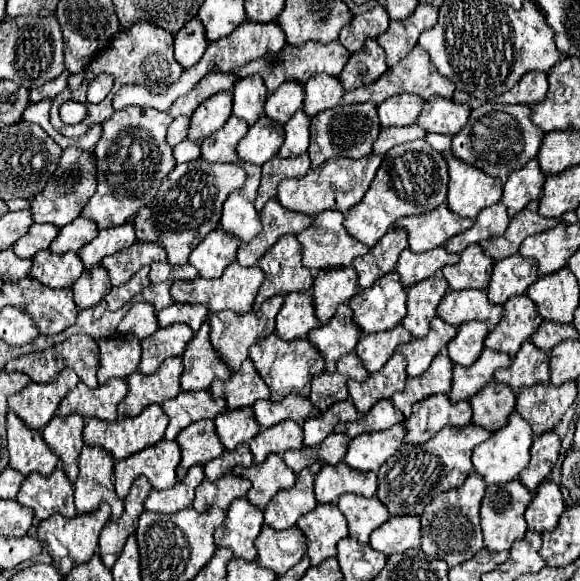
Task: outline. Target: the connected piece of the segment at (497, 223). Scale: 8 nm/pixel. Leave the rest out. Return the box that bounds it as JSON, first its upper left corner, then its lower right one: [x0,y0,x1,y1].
[445,202,509,254]

